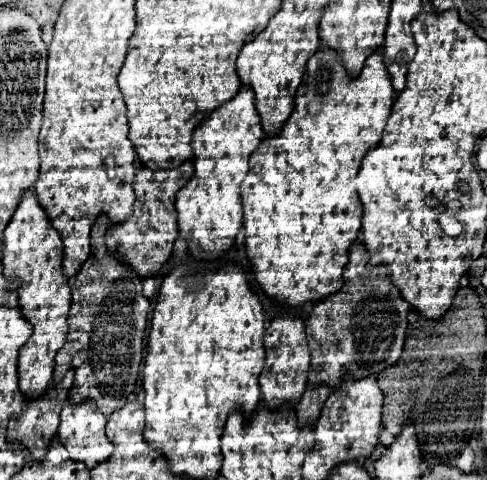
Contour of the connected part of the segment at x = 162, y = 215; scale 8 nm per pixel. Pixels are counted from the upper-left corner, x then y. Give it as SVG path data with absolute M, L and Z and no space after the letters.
M185 160L175 170L149 170L147 166L139 166L133 188L137 194L137 200L133 204L133 214L129 220L111 224L105 234L105 244L111 252L117 252L115 256L129 266L137 270L139 276L157 274L163 262L173 252L173 242L179 234L177 228L177 210L175 210L175 194L177 190L187 184L187 180L193 176L193 160Z

